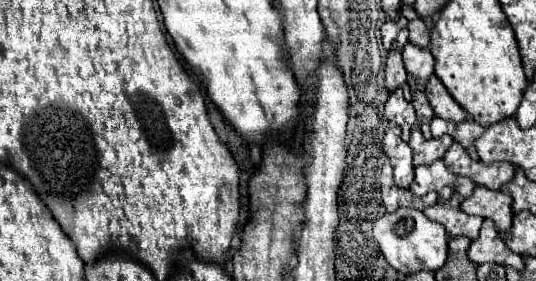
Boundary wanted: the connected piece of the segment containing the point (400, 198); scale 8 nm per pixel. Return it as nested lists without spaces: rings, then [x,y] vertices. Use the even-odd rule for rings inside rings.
[[[386,163],[382,167],[382,173],[380,173],[380,187],[382,187],[382,201],[384,201],[384,207],[388,213],[396,211],[398,207],[412,207],[416,203],[416,209],[424,211],[424,203],[418,195],[412,195],[410,189],[400,189],[396,183],[394,183],[394,177],[392,177],[392,167]]]

